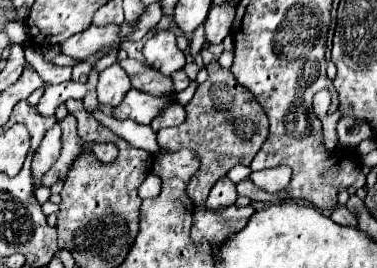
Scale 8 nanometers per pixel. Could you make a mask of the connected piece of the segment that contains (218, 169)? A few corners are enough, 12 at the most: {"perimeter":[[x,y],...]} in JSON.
{"perimeter":[[219,62],[185,108],[157,132],[161,150],[191,148],[201,168],[187,186],[203,204],[269,132],[253,94]]}

